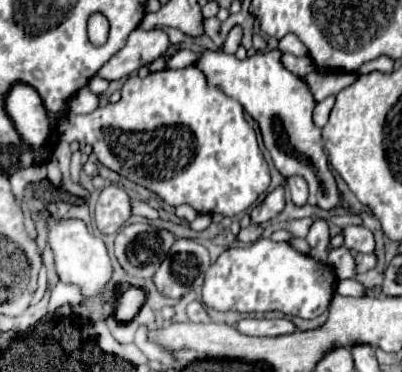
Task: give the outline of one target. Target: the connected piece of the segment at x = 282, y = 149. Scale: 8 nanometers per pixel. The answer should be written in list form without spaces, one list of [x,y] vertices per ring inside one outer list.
[[[208,50],[200,54],[196,66],[206,74],[210,86],[218,86],[230,98],[236,98],[258,122],[264,146],[270,150],[274,166],[280,170],[280,174],[302,176],[308,182],[310,204],[320,206],[322,210],[330,210],[340,204],[340,192],[322,148],[320,128],[316,128],[312,122],[312,110],[316,102],[306,84],[280,64],[280,50],[254,54],[246,60],[238,60],[234,54]]]

